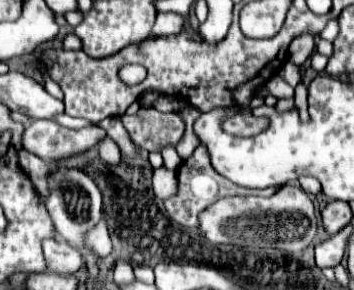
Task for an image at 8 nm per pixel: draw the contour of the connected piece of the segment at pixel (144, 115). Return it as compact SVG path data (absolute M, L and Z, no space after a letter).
M140 108L134 116L122 116L124 128L134 142L148 152L162 152L164 146L178 146L184 136L184 120L178 114L162 114L156 108Z

